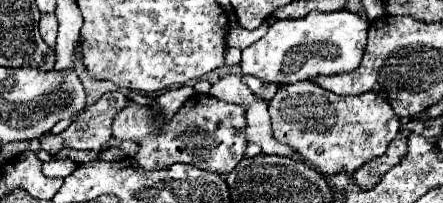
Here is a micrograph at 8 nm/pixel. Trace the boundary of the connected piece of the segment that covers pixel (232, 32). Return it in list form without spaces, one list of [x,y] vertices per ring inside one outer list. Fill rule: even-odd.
[[[268,18],[260,28],[256,28],[253,31],[246,30],[241,26],[230,28],[226,37],[227,47],[240,48],[240,50],[248,48],[250,44],[254,44],[256,40],[260,40],[260,36],[264,36],[268,32],[268,28],[270,28],[272,22],[274,22],[274,18]]]

